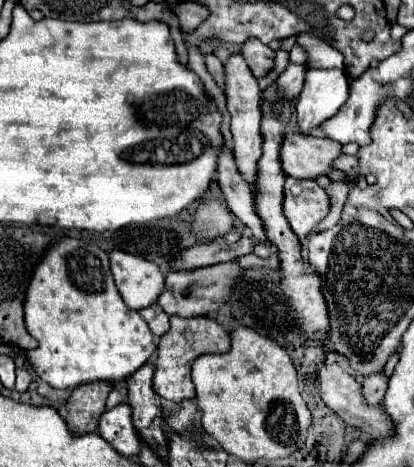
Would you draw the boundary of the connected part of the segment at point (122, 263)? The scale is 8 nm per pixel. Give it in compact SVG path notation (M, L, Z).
M113 249L109 253L109 259L117 291L129 309L139 311L145 305L153 305L157 301L165 277L155 263L119 249Z

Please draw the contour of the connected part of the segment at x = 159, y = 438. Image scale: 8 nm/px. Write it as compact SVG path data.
M147 361L125 381L129 389L129 405L133 409L133 423L137 431L145 433L145 437L153 441L153 447L157 447L157 445L167 445L167 437L161 425L161 415L163 415L161 397L153 391L151 377L153 377L153 363Z

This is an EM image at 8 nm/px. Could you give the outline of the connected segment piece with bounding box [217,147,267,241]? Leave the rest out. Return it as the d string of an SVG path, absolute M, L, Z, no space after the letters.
M223 147L221 157L219 157L219 175L217 175L217 183L223 191L223 197L229 205L229 209L237 215L237 219L241 219L251 231L253 237L259 241L267 241L265 233L263 233L263 223L255 213L253 207L253 189L251 185L241 177L235 159L231 155L231 151L227 147Z

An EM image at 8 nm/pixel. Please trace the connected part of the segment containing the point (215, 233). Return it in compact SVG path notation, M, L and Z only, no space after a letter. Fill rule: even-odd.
M205 203L197 209L195 213L195 223L191 227L193 233L197 235L203 235L207 239L217 239L217 237L223 237L231 231L233 227L233 219L231 219L231 213L227 209L223 209L219 203Z

